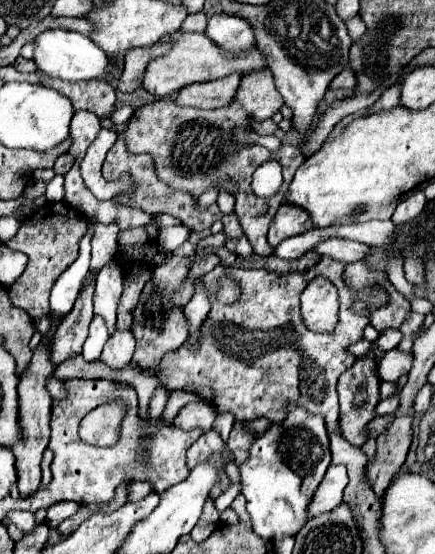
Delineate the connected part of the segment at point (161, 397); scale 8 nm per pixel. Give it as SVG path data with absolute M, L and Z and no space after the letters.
M157 388L157 392L151 398L151 404L149 404L149 418L151 420L159 418L163 414L165 402L167 402L167 390L165 388Z

